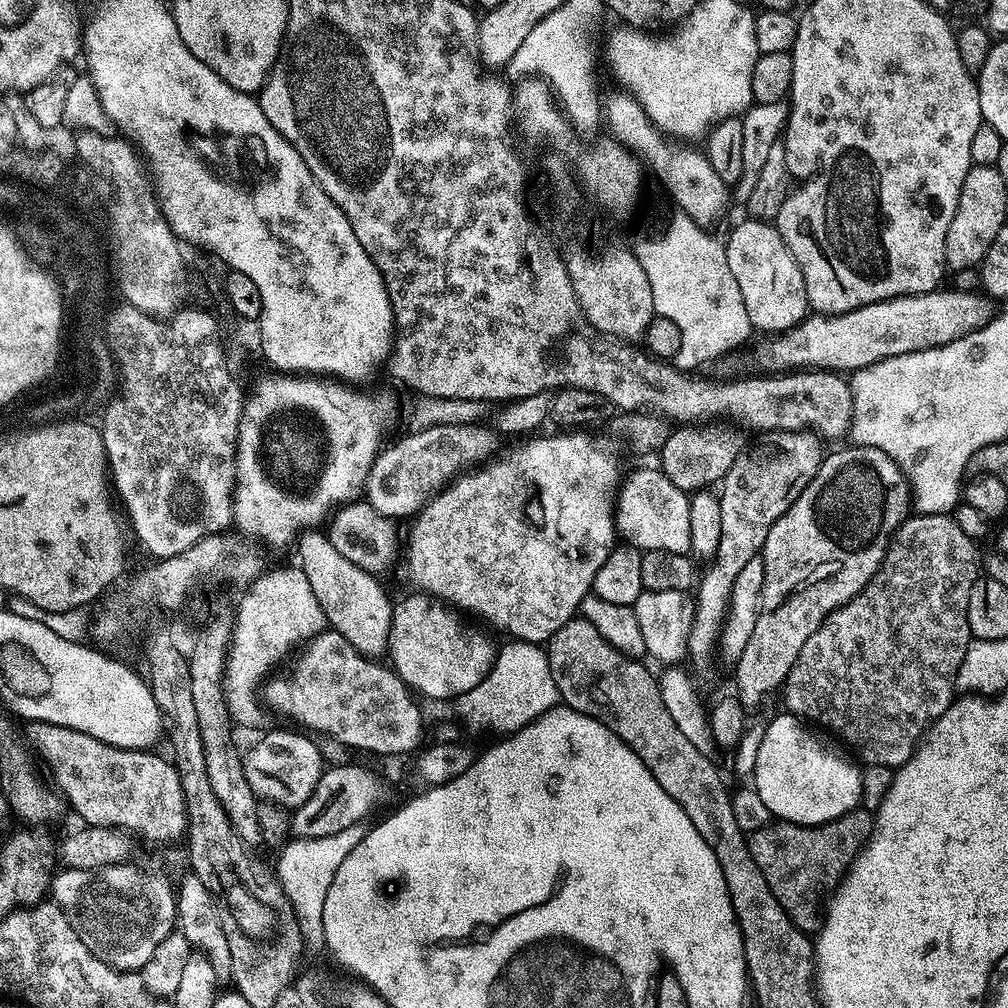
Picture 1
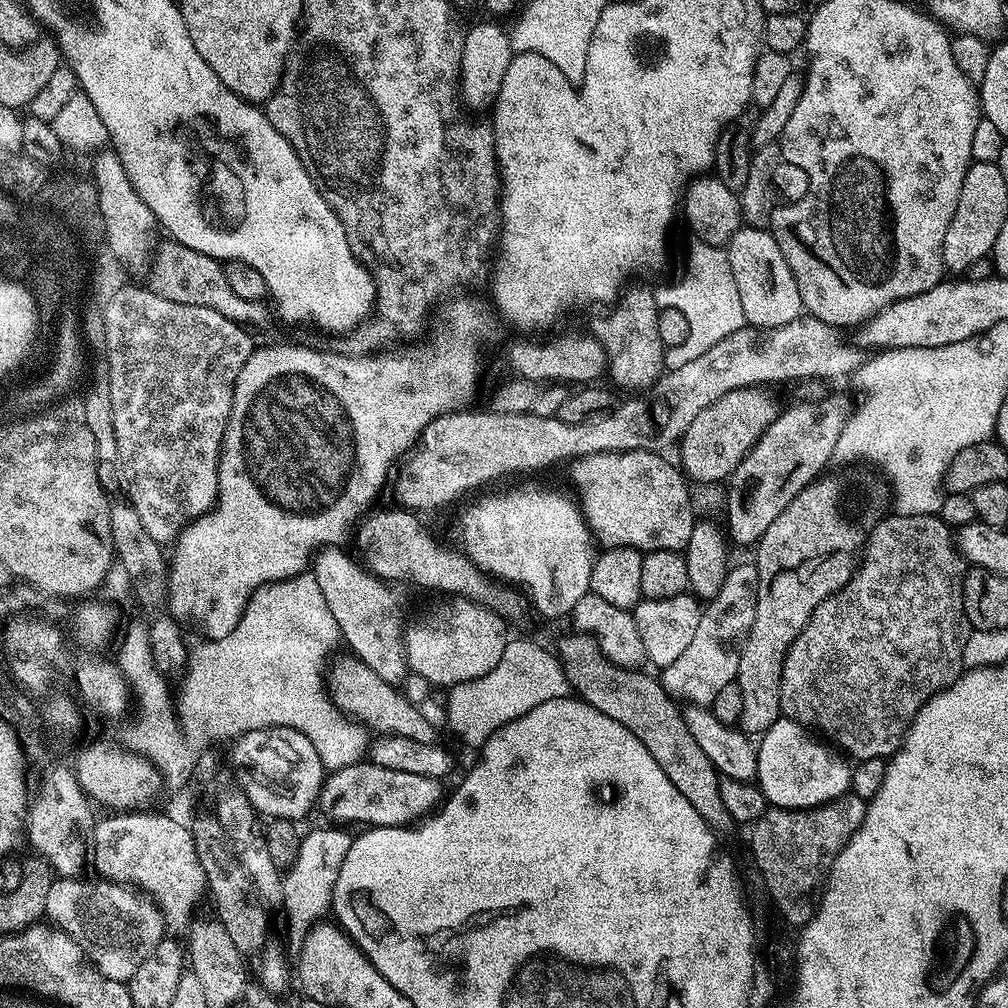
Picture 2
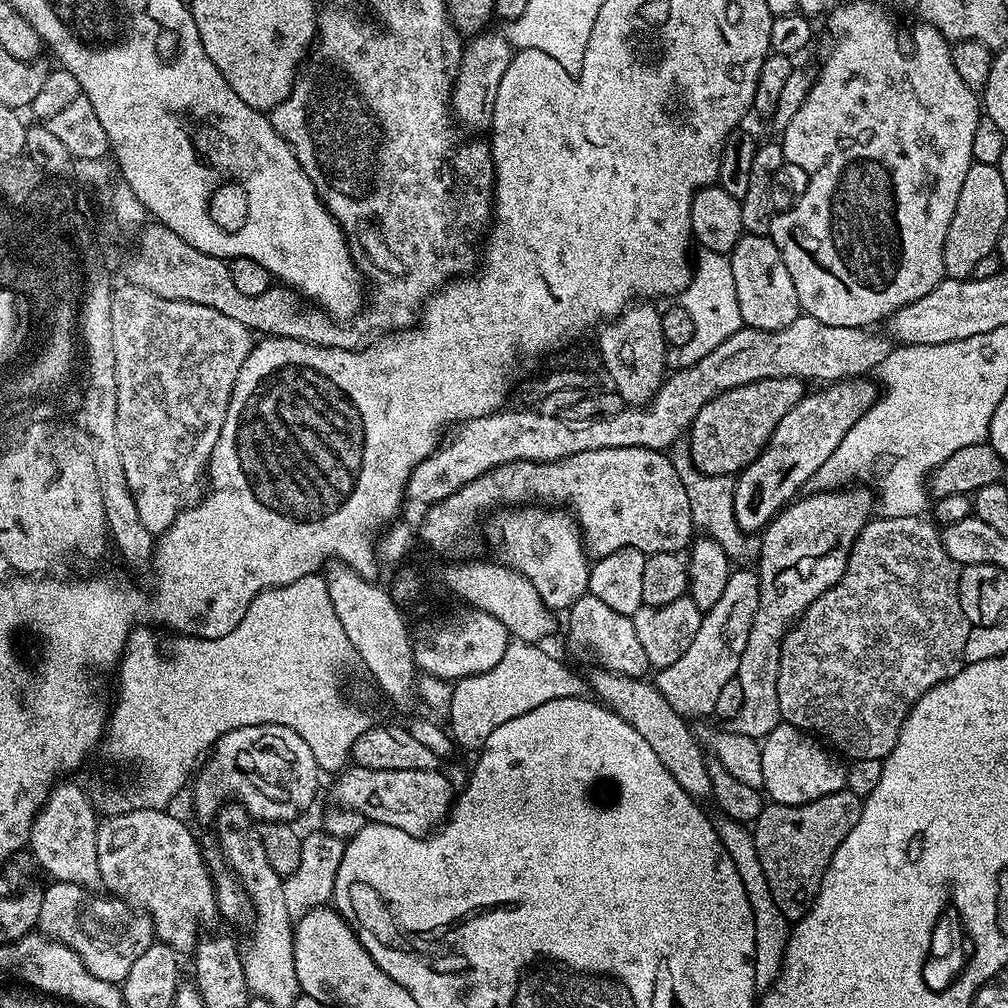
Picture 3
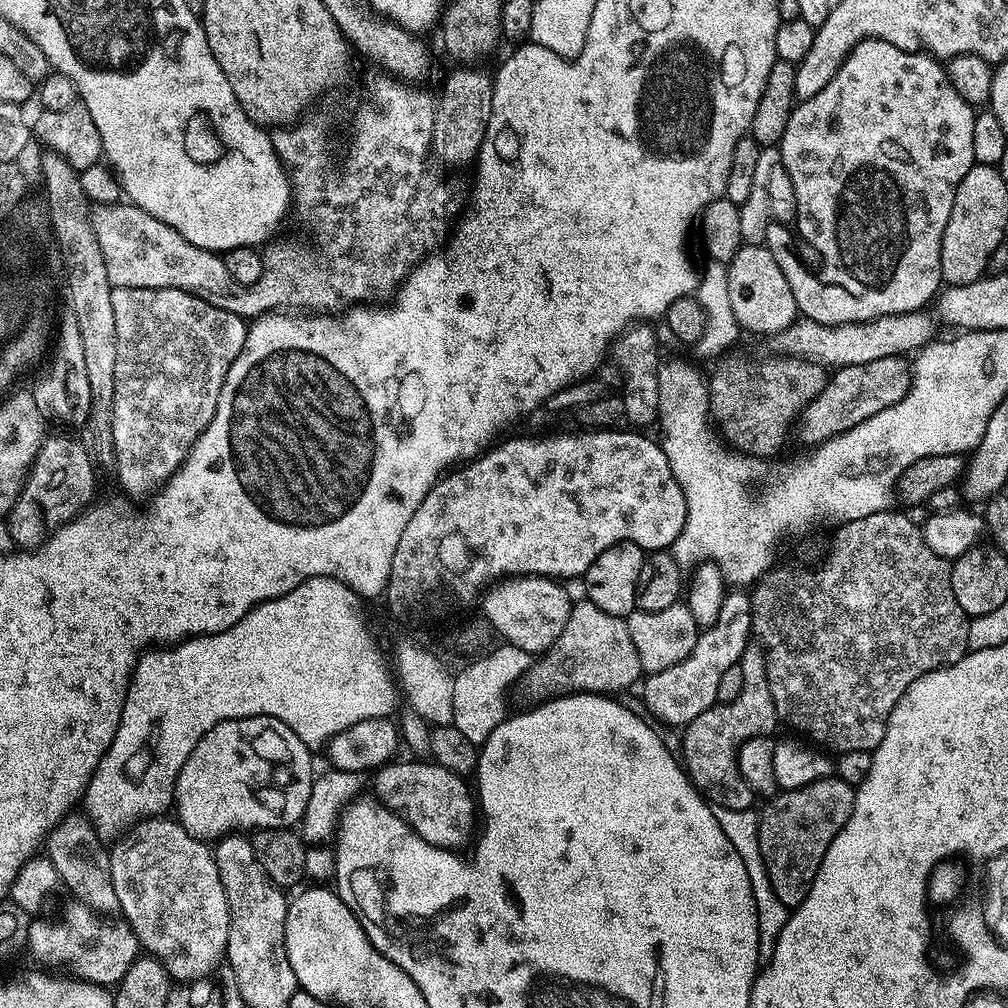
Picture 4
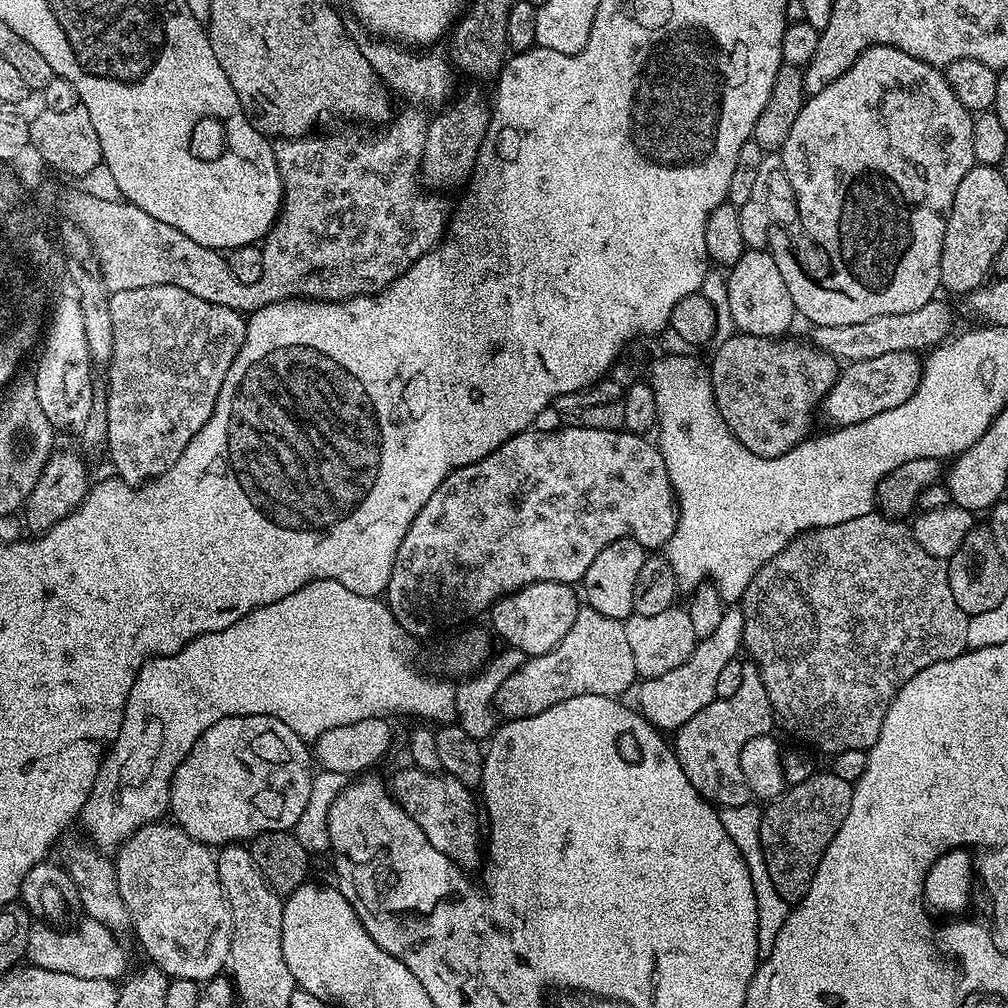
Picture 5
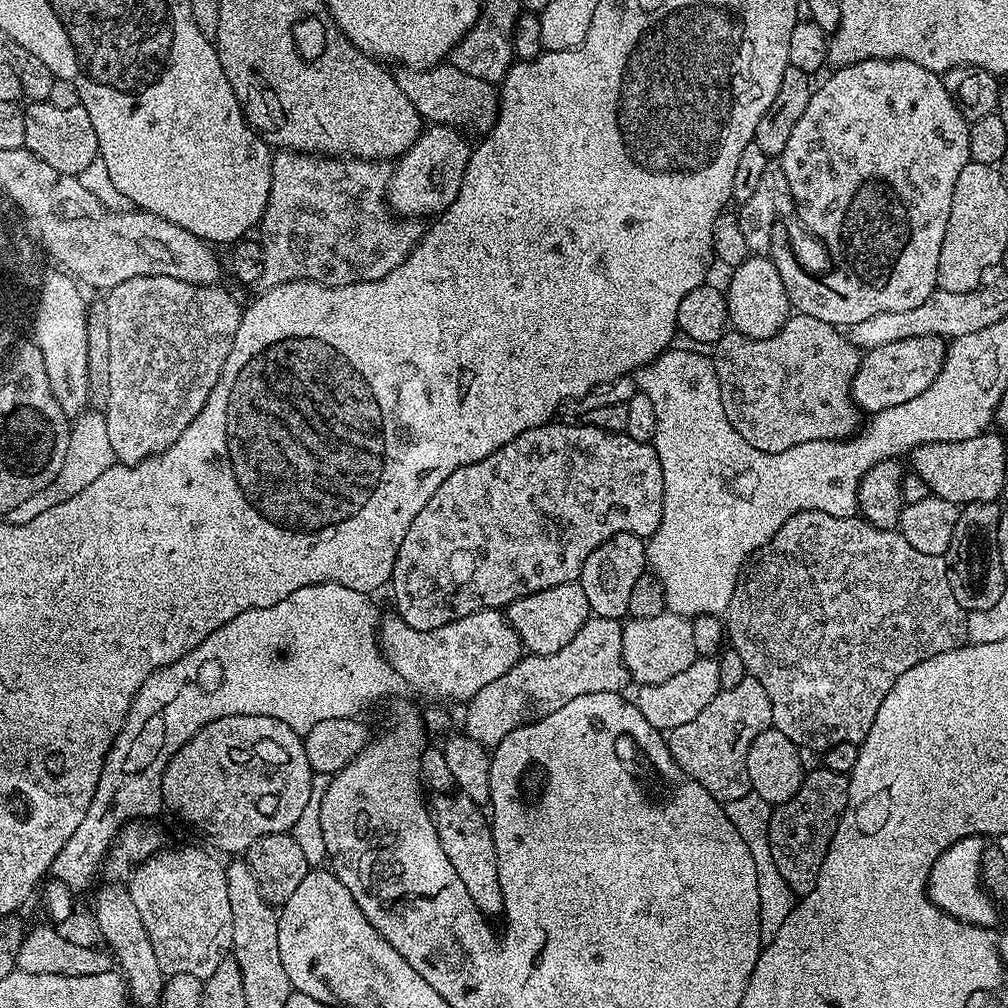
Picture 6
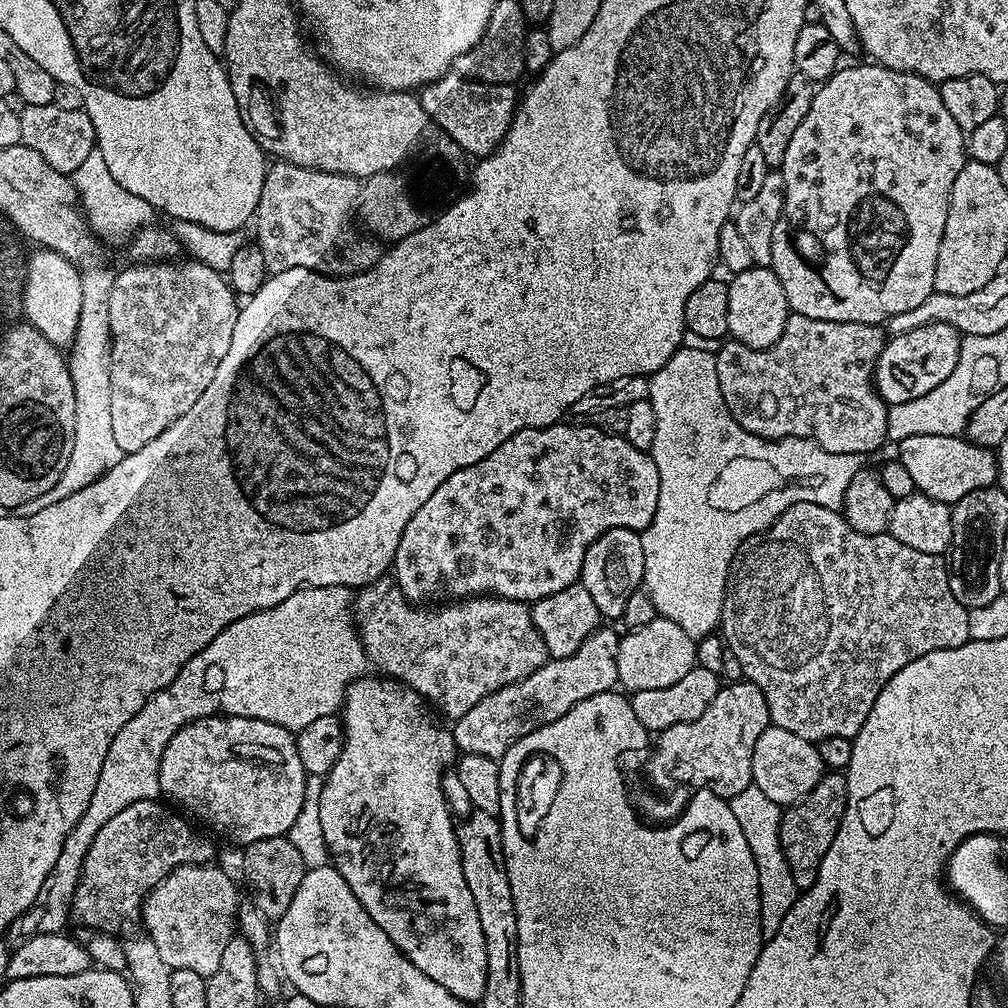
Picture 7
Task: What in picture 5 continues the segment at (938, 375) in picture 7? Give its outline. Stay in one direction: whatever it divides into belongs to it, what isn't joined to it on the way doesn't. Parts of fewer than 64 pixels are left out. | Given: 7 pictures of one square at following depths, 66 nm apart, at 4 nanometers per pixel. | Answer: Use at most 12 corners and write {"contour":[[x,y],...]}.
{"contour":[[914,352],[853,360],[824,399],[833,425],[866,422],[918,390]]}

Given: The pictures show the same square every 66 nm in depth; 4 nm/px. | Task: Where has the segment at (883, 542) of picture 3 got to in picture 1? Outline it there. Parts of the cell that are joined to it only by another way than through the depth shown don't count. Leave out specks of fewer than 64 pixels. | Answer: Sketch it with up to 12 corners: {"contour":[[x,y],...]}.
{"contour":[[909,515],[783,707],[894,770],[952,705],[977,541]]}

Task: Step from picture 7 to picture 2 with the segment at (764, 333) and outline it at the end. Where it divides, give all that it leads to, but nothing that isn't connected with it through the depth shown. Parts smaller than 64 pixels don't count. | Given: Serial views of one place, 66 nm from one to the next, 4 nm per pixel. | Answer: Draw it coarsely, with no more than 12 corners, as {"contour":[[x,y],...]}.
{"contour":[[771,231],[726,247],[751,327],[800,319],[798,282]]}

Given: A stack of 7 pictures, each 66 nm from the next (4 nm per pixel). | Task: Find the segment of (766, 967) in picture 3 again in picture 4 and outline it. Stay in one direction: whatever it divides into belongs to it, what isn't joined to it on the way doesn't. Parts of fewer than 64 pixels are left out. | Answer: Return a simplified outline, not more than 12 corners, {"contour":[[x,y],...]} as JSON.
{"contour":[[712,804],[722,834],[746,866],[767,966],[790,910],[778,902],[758,846],[752,808]]}

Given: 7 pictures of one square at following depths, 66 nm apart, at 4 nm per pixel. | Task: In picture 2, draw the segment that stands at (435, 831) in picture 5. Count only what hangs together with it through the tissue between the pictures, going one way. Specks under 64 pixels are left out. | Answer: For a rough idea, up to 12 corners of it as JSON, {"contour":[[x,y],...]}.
{"contour":[[361,762],[331,773],[318,812],[332,826],[411,825],[441,781]]}

